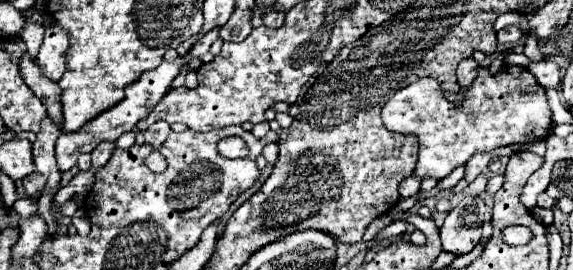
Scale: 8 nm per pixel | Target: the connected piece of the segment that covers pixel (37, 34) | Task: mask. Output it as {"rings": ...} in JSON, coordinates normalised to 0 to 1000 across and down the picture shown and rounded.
{"rings":[[[51,78],[44,85],[40,122],[33,130],[33,137],[44,152],[44,167],[47,167],[47,196],[54,204],[54,219],[58,219],[58,226],[61,226],[61,211],[65,211],[68,174],[72,174],[75,130],[79,130],[79,100],[75,100],[75,93],[68,93],[68,85],[51,85]]]}

